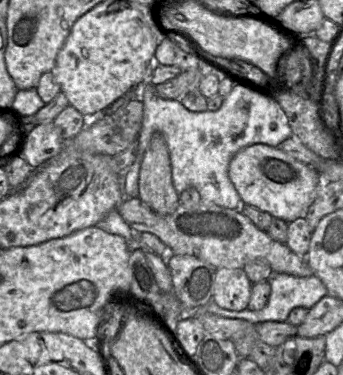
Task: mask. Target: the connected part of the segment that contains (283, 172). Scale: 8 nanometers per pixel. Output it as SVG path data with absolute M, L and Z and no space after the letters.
M253 144L231 159L228 175L243 202L287 223L305 218L317 195L319 174L277 147Z

